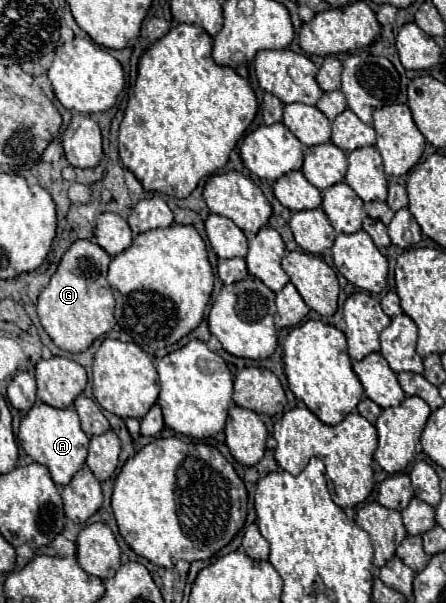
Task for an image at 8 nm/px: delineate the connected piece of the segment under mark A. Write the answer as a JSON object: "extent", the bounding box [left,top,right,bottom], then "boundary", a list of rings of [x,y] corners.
{"extent":[17,401,89,487],"boundary":[[[37,401],[29,409],[29,413],[21,419],[17,439],[19,439],[19,445],[23,447],[23,451],[31,459],[35,459],[37,463],[41,463],[49,469],[51,479],[59,487],[67,485],[71,481],[71,477],[85,465],[87,449],[89,449],[89,437],[81,429],[77,411],[73,407],[57,409],[57,407],[51,407],[51,405],[45,405],[45,403]]]}

